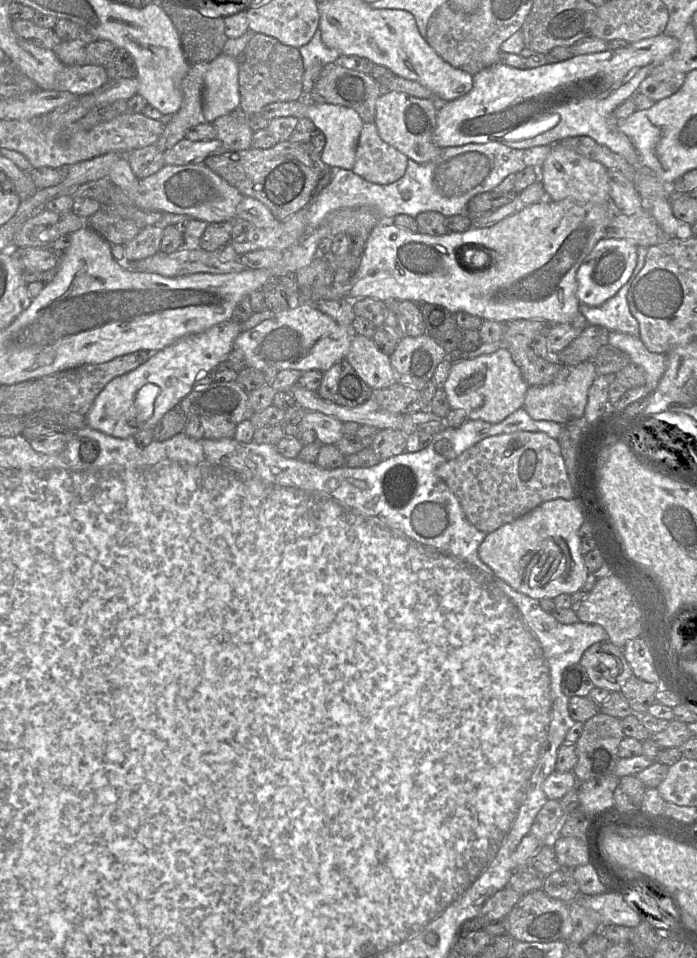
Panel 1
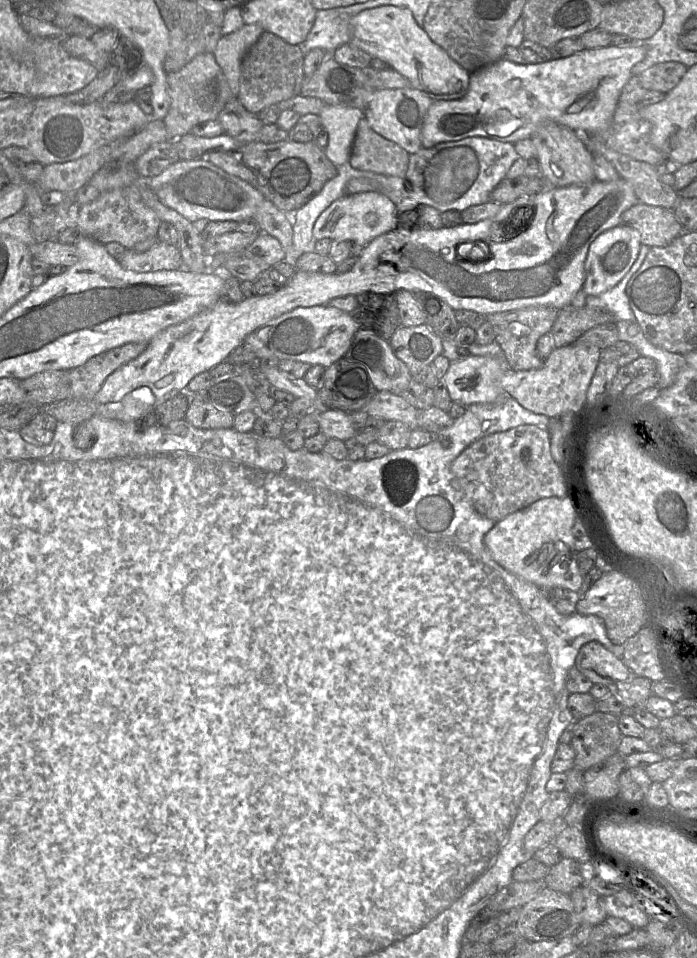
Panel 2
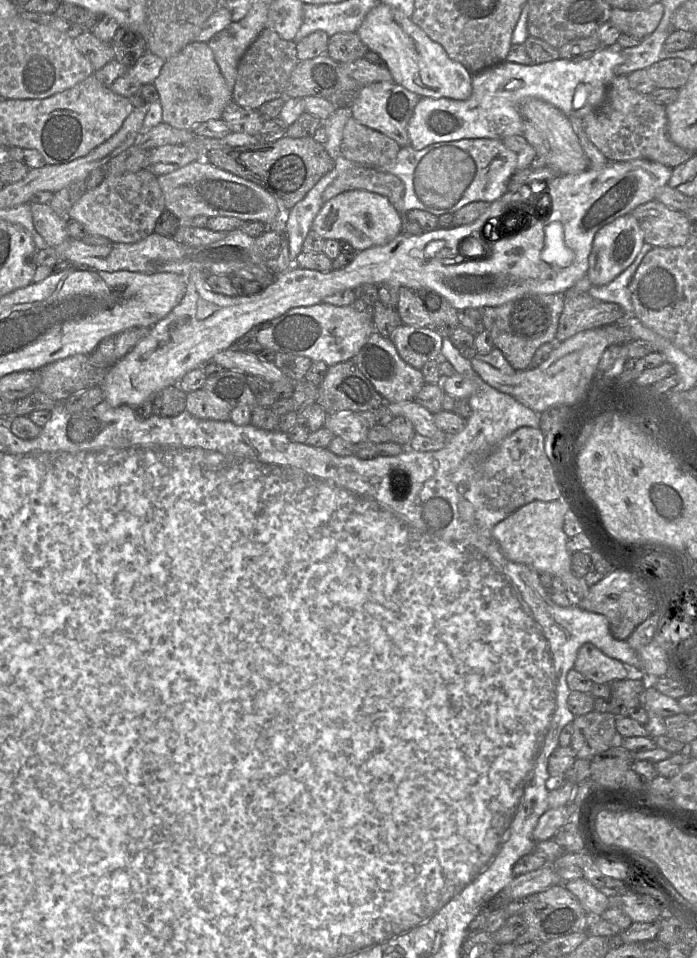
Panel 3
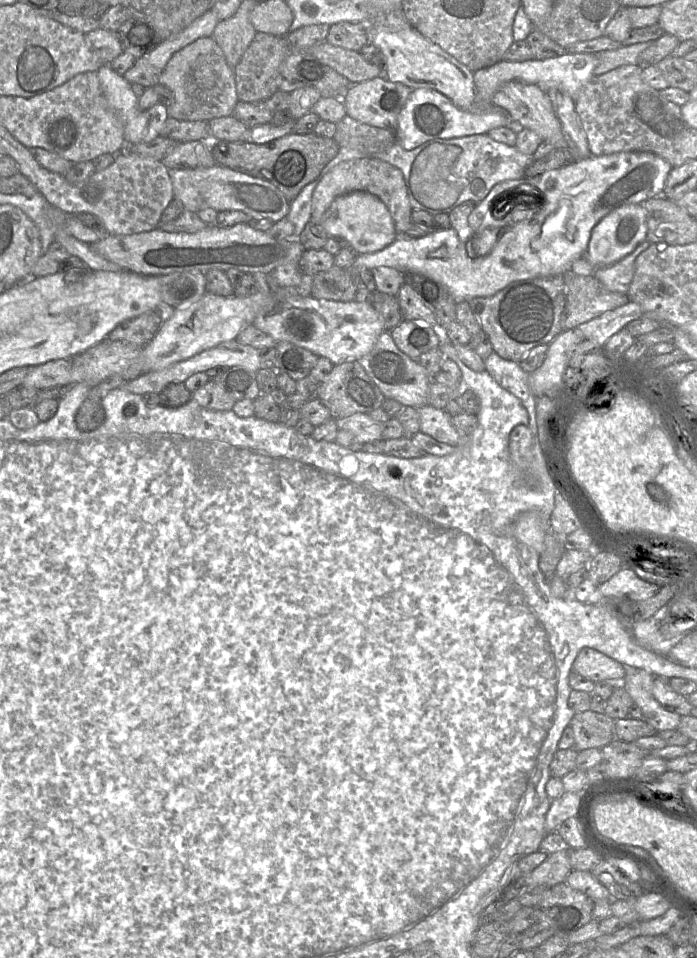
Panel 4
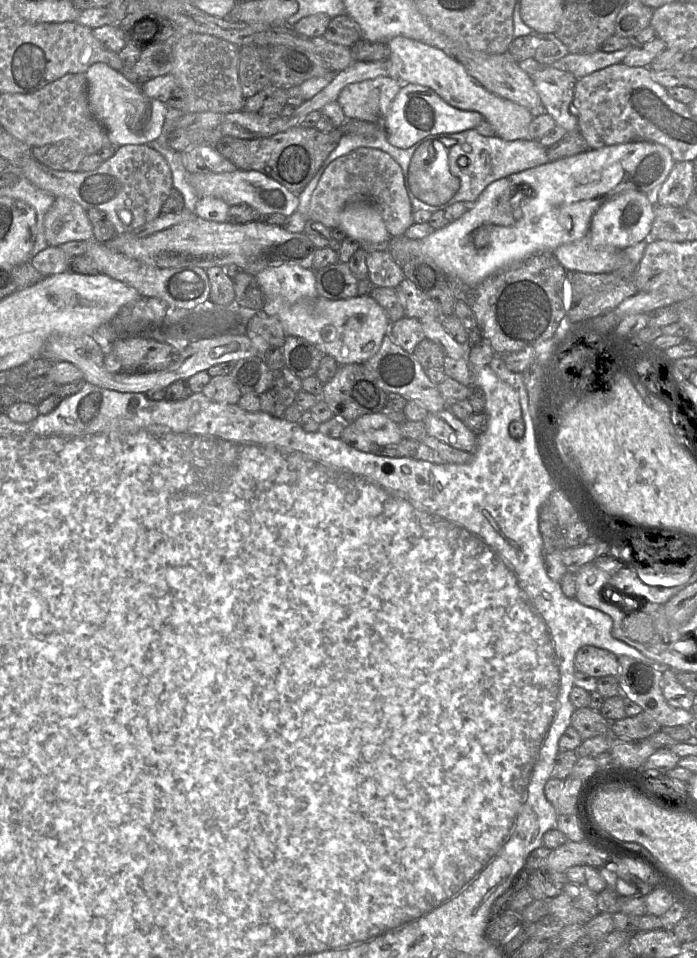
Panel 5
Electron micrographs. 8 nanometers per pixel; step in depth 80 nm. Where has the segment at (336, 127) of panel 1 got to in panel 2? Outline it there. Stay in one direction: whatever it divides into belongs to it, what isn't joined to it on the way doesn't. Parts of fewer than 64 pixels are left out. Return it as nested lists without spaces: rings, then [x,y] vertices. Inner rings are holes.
[[[325,105],[320,114],[321,127],[328,135],[327,158],[336,166],[349,162],[359,121],[364,111],[347,106]]]

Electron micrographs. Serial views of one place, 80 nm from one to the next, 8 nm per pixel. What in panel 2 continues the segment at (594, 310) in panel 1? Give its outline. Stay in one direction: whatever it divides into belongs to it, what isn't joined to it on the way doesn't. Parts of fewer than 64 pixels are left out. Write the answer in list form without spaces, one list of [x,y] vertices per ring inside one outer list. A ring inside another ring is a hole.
[[[642,244],[639,255],[627,274],[613,288],[596,296],[588,296],[585,305],[608,312],[615,322],[637,321],[626,295],[626,287],[632,276],[640,269],[650,247]]]

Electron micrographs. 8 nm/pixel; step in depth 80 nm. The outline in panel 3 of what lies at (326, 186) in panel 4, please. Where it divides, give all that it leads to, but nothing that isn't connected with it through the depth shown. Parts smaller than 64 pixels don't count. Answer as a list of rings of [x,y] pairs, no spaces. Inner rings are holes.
[[[356,167],[340,174],[323,192],[325,202],[351,190],[366,190],[386,197],[395,209],[404,212],[404,184],[396,175],[370,167]]]

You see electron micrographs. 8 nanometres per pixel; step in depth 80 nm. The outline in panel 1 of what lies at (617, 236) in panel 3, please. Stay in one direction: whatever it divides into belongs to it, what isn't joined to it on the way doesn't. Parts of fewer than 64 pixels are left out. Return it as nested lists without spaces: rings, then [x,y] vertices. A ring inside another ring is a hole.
[[[604,237],[598,241],[577,270],[577,298],[580,304],[600,306],[629,280],[637,263],[637,246],[626,239]]]

